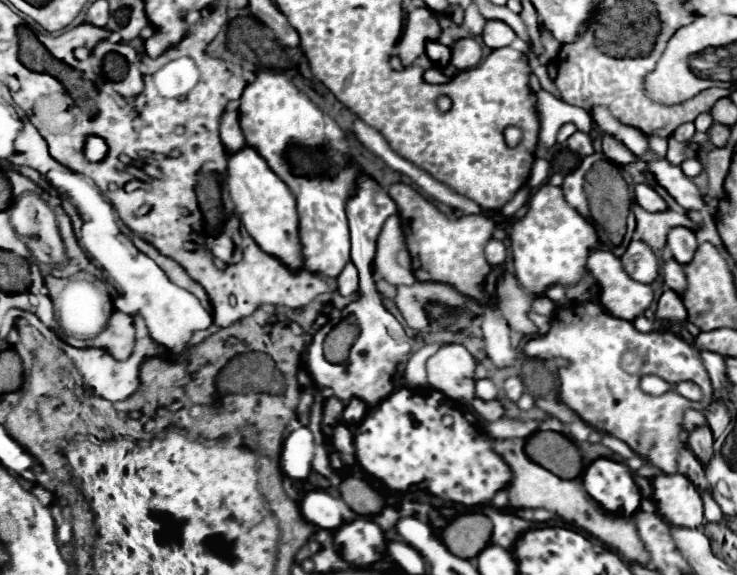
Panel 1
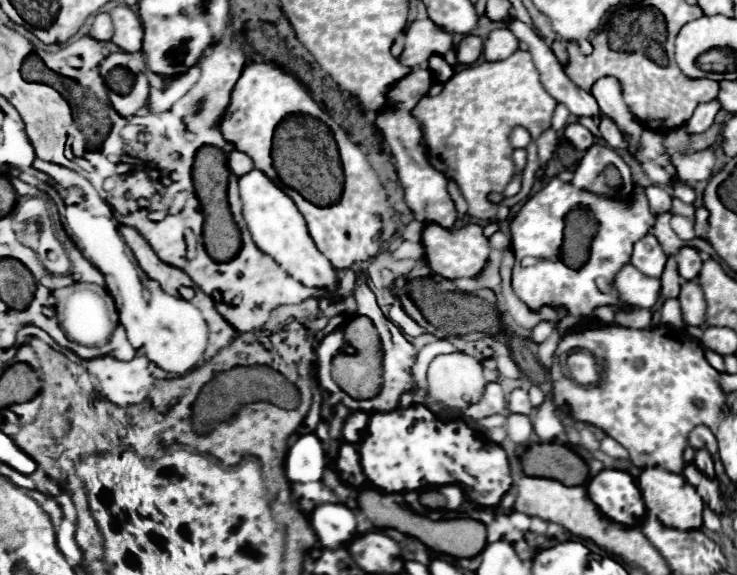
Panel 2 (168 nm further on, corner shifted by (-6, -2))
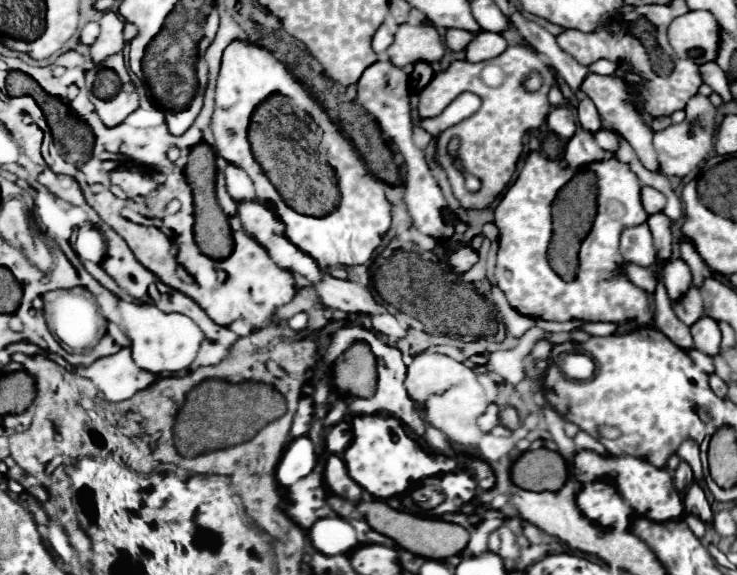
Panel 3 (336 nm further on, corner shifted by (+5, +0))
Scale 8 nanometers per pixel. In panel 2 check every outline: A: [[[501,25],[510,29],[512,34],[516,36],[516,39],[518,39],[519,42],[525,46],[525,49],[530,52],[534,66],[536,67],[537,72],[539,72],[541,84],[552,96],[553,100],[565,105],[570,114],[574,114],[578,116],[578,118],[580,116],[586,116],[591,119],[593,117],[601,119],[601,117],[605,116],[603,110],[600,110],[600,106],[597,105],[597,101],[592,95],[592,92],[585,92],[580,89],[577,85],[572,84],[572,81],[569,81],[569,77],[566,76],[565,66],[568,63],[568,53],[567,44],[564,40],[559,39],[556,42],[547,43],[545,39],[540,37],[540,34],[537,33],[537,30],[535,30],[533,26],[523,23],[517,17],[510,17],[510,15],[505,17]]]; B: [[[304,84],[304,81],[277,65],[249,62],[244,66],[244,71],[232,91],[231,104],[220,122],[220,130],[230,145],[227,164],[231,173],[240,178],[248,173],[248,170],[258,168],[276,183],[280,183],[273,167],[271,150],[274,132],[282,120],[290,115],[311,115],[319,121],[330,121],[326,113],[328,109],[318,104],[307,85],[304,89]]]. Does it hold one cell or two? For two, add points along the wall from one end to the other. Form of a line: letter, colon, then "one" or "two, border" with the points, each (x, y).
A: two, border (550, 43), (552, 52), (564, 66)
B: two, border (230, 147), (233, 146), (245, 152), (255, 167)

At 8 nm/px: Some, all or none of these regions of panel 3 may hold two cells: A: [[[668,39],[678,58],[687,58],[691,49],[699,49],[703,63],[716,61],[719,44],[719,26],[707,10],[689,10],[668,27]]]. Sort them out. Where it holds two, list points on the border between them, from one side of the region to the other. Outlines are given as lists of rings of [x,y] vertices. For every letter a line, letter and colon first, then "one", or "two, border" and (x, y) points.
A: one

